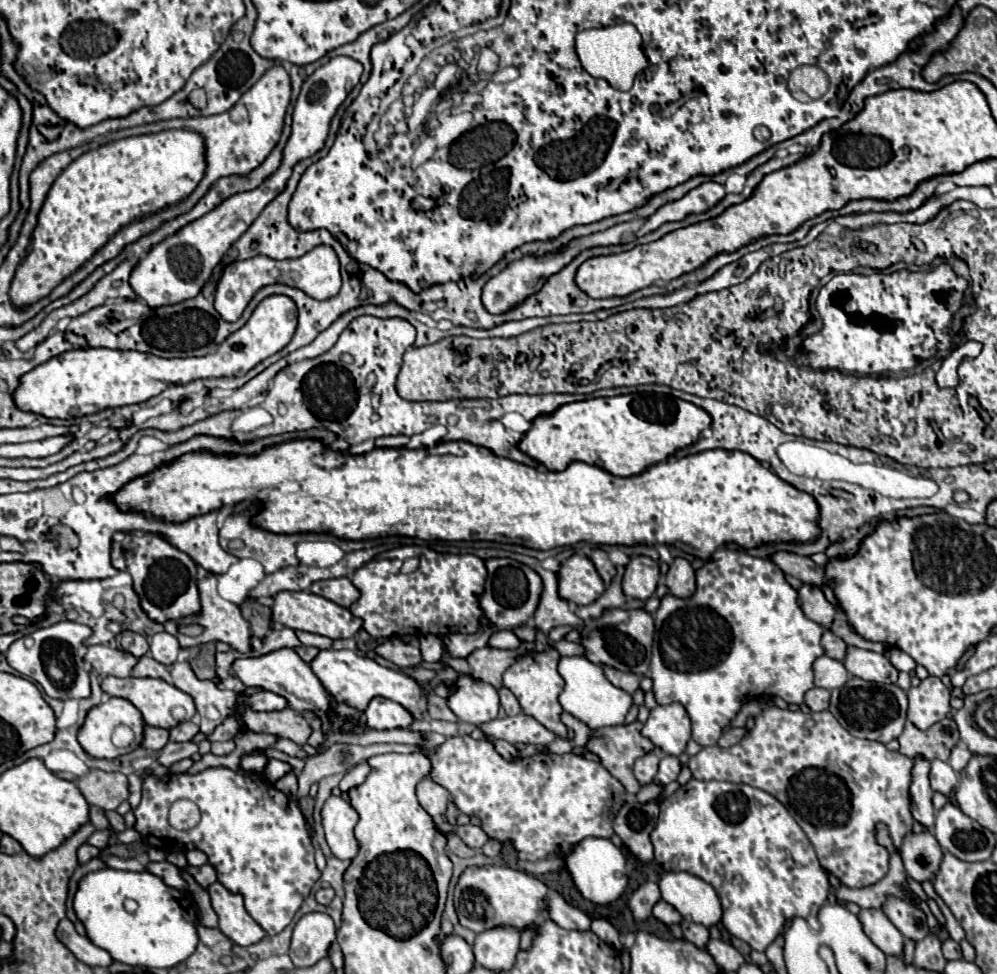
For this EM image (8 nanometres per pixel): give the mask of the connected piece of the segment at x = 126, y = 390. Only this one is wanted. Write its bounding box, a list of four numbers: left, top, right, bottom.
[12,295,296,417]

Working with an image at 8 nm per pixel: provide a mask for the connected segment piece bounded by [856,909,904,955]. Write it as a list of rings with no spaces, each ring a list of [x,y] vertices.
[[[860,909],[856,917],[870,941],[886,955],[900,955],[904,951],[904,937],[900,935],[900,931],[896,931],[896,927],[892,927],[892,921],[884,915],[884,911]]]

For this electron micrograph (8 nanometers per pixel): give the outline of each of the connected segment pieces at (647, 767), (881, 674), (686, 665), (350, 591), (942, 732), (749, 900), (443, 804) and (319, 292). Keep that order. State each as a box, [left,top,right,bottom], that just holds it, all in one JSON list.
[[634,747,662,785],[844,647,898,684],[650,547,824,747],[310,577,358,607],[898,719,960,761],[650,779,828,951],[416,777,450,815],[214,245,340,321]]

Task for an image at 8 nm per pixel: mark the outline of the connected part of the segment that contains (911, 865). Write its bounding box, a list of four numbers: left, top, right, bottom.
[900,831,942,883]

